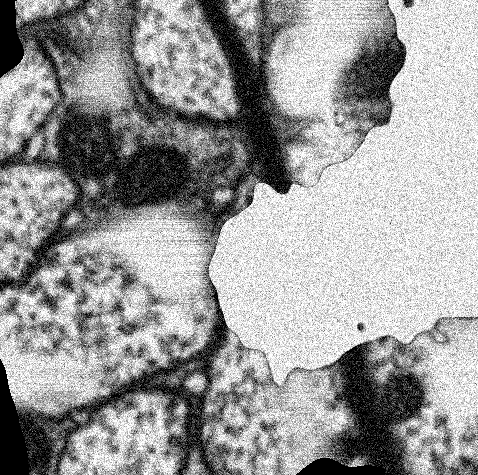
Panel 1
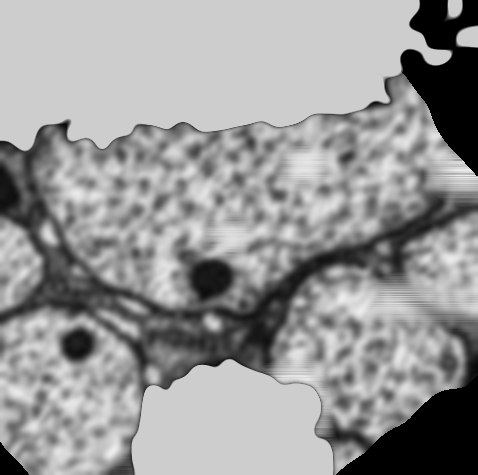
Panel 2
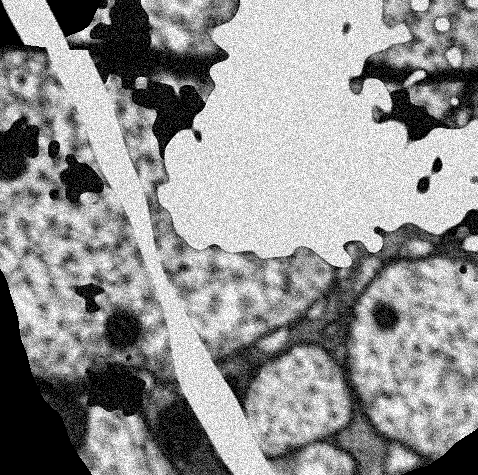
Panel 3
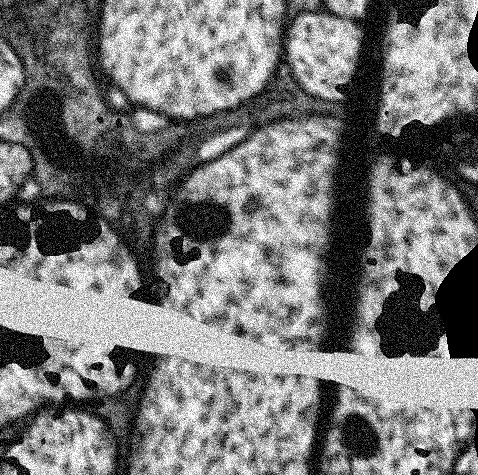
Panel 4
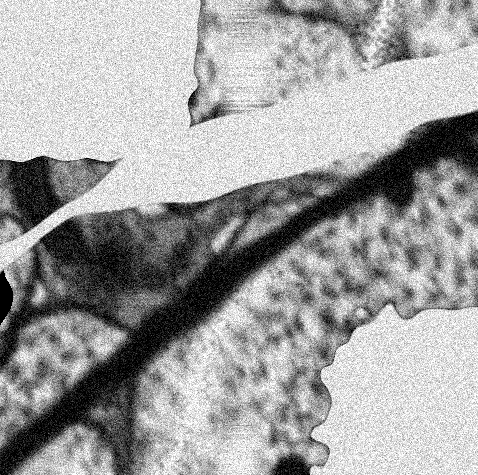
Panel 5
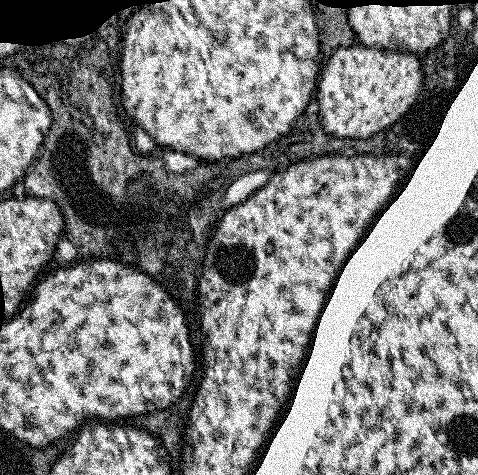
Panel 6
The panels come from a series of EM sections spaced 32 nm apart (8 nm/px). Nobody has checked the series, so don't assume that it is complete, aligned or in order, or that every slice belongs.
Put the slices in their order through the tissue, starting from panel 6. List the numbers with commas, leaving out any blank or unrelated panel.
6, 4, 5, 3, 2, 1

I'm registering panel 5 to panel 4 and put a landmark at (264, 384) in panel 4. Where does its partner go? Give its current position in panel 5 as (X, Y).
(260, 346)

